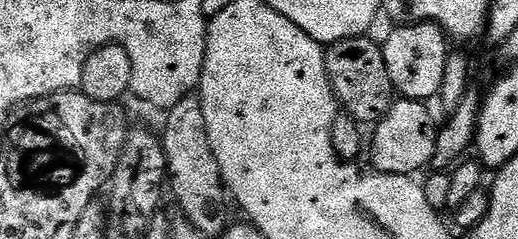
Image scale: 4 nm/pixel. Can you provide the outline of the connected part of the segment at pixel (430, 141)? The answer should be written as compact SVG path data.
M410 98L411 100L396 99L386 109L387 117L378 121L373 133L375 139L375 152L380 156L378 167L385 172L402 172L404 174L418 173L418 168L423 168L439 154L439 133L449 119L449 112L443 109L442 99L439 98Z

